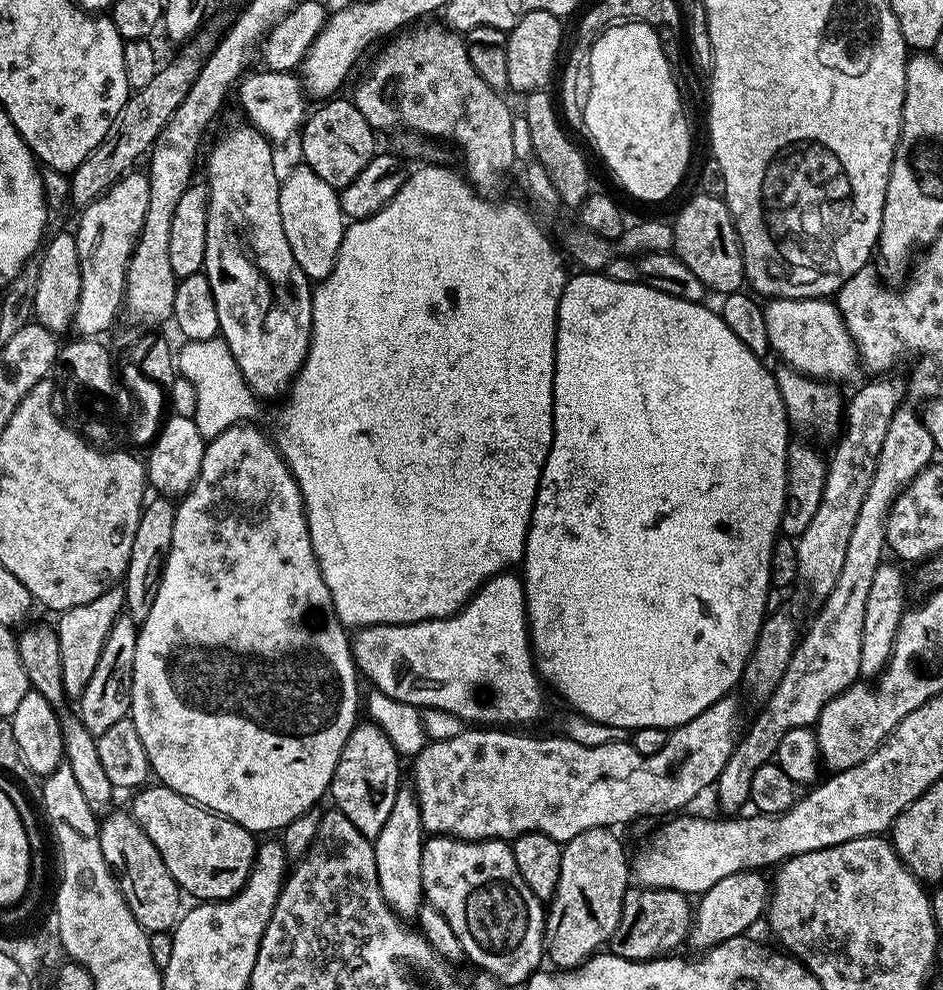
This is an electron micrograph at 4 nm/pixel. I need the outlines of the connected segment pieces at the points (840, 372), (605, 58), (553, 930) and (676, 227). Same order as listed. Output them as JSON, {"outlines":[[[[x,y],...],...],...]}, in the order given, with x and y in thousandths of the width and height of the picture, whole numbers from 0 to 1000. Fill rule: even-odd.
{"outlines":[[[[838,301],[815,302],[809,308],[812,321],[814,351],[828,360],[830,367],[852,380],[861,380],[865,384],[892,386],[899,384],[908,375],[913,375],[912,360],[903,343],[897,325],[881,302]]],[[[679,20],[646,24],[629,42],[624,56],[621,81],[628,86],[619,105],[619,129],[650,180],[674,202],[706,201],[724,184],[734,162],[734,137],[730,134],[721,89],[713,77],[715,71],[702,51],[699,31]]],[[[627,836],[597,854],[590,904],[577,927],[577,957],[586,979],[615,977],[644,955],[655,935],[662,904],[668,896],[668,865],[662,862],[662,853],[653,842],[647,836]]],[[[738,196],[721,210],[717,222],[712,223],[715,244],[713,254],[729,271],[747,287],[748,292],[755,291],[762,297],[783,295],[790,290],[789,262],[785,252],[785,241],[776,223],[776,217],[767,201]]]]}

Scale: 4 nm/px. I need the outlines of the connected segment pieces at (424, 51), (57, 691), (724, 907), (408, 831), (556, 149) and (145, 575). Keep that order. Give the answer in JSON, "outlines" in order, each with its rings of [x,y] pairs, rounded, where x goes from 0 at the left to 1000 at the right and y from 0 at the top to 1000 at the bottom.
{"outlines":[[[[450,26],[425,31],[413,48],[400,55],[394,70],[383,79],[371,100],[396,131],[424,129],[420,131],[485,145],[492,153],[490,174],[496,185],[508,197],[525,199],[534,186],[534,177],[549,162],[545,156],[544,110],[539,110],[531,94],[511,83],[494,55],[489,33],[474,26],[445,27]]],[[[38,630],[35,634],[27,633],[25,639],[17,642],[19,661],[23,665],[23,673],[28,673],[30,690],[33,698],[45,701],[49,709],[59,719],[59,724],[64,726],[66,733],[66,745],[68,746],[68,767],[74,782],[78,782],[78,790],[83,790],[83,795],[87,798],[87,806],[91,810],[93,819],[100,821],[103,826],[110,826],[120,819],[119,807],[125,804],[125,797],[117,790],[112,783],[112,777],[108,775],[102,744],[91,737],[91,733],[86,729],[84,722],[80,718],[72,716],[72,703],[68,690],[68,678],[66,677],[66,661],[58,633],[47,630]]],[[[790,879],[766,887],[766,891],[757,891],[757,895],[737,910],[732,954],[738,960],[750,960],[779,945],[788,945],[796,933],[805,929],[807,932],[817,904],[817,889],[810,885],[813,884],[806,879]]],[[[425,794],[418,806],[418,815],[405,833],[405,842],[399,844],[394,855],[405,907],[409,907],[414,919],[425,927],[440,926],[450,909],[448,859],[451,847],[441,801],[436,795]]],[[[580,92],[561,93],[555,98],[556,109],[554,115],[558,119],[558,127],[562,127],[562,143],[564,144],[564,158],[578,169],[583,184],[592,194],[592,200],[598,210],[614,211],[615,205],[622,200],[626,187],[624,187],[624,166],[619,163],[617,155],[611,151],[611,145],[594,130],[595,118],[592,109],[585,106]]],[[[169,499],[162,500],[154,508],[146,523],[146,535],[142,535],[142,552],[138,552],[138,568],[131,578],[131,614],[137,624],[146,632],[159,620],[163,604],[168,604],[168,592],[176,564],[180,560],[180,547],[185,547],[185,523],[187,522],[186,504]]]]}

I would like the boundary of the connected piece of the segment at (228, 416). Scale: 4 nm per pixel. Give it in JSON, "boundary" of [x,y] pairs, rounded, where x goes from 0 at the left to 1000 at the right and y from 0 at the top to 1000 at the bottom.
{"boundary":[[[236,341],[218,344],[200,343],[196,352],[189,356],[189,376],[192,381],[206,388],[209,399],[209,416],[207,418],[210,434],[224,442],[235,438],[249,428],[258,428],[271,416],[273,401],[269,399],[258,378],[248,366],[248,358],[244,358],[242,346]]]}

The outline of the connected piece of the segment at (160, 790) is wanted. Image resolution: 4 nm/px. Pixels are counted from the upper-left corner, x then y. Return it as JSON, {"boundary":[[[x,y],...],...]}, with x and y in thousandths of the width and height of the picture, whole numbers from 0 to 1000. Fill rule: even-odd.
{"boundary":[[[154,794],[143,801],[144,804],[140,808],[140,814],[138,814],[138,821],[141,827],[144,828],[146,834],[155,840],[160,851],[163,851],[163,855],[168,857],[168,862],[172,865],[172,870],[176,873],[176,877],[179,879],[180,884],[185,887],[185,891],[191,897],[192,902],[205,905],[205,910],[208,911],[224,911],[227,909],[243,909],[245,905],[250,905],[257,899],[257,895],[263,890],[263,885],[267,881],[267,872],[271,869],[271,859],[274,856],[274,848],[266,840],[262,840],[257,834],[252,834],[252,830],[242,828],[239,824],[232,824],[230,820],[223,820],[220,816],[215,816],[212,812],[208,812],[205,808],[199,808],[193,802],[189,802],[185,798],[173,794]]]}

